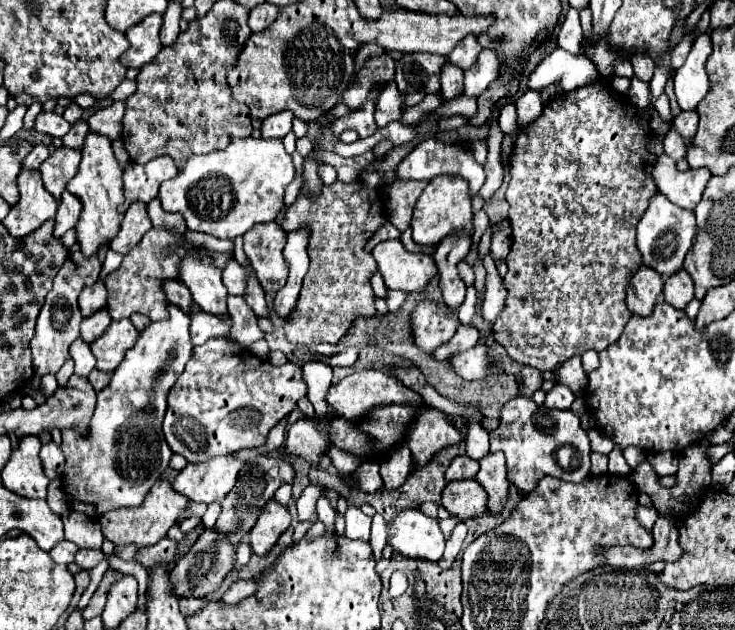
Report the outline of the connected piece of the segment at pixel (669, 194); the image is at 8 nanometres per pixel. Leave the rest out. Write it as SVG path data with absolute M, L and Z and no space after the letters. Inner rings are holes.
M661 155L653 167L653 179L665 197L681 207L681 209L695 209L695 205L701 201L703 189L707 181L711 179L709 169L687 169L687 171L677 171L677 163Z

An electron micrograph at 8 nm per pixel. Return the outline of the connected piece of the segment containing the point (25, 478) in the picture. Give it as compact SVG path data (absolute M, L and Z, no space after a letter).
M21 437L19 449L13 451L1 477L3 485L25 499L45 499L49 479L41 469L41 441L37 437Z

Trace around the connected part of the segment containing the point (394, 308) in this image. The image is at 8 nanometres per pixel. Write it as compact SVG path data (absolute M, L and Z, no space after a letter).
M389 289L387 293L389 293L389 297L387 297L389 311L395 315L395 313L401 311L401 307L403 307L403 303L405 303L405 299L407 299L407 293L405 293L405 291L393 291L393 289Z

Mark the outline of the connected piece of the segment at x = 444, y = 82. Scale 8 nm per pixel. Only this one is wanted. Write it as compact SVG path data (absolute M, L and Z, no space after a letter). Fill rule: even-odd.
M445 63L443 73L441 73L441 91L443 91L445 101L451 101L457 95L461 95L461 91L463 91L463 71L457 69L451 63Z

